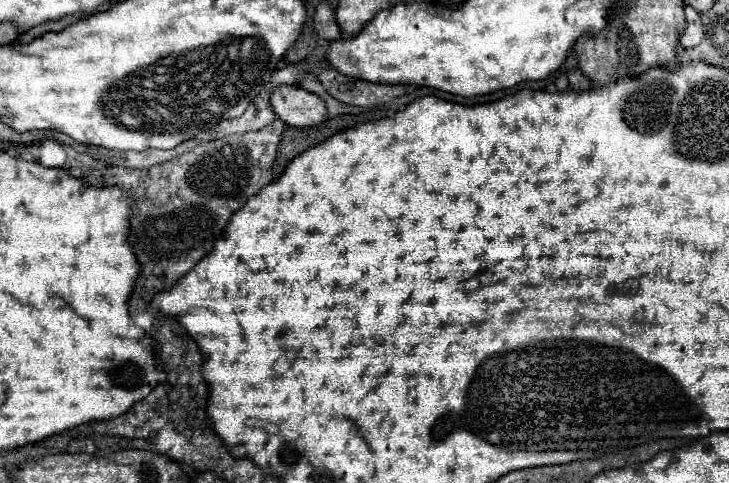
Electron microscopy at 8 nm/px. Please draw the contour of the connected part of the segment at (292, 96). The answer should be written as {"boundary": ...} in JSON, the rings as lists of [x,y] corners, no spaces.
{"boundary":[[[279,85],[271,93],[271,109],[283,123],[293,127],[311,127],[325,119],[325,103],[299,85]]]}

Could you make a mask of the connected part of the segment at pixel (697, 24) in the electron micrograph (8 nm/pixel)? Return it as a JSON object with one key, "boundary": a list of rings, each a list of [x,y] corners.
{"boundary":[[[685,5],[685,17],[687,17],[687,27],[685,27],[679,41],[683,47],[695,47],[703,39],[703,25],[701,25],[699,13],[689,5]]]}

